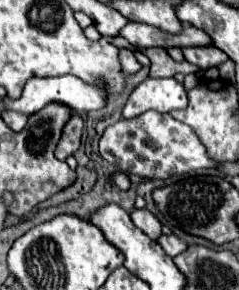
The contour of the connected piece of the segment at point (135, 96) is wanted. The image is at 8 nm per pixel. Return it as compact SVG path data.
M146 78L128 96L122 116L134 118L146 110L170 112L186 106L186 90L176 78Z

